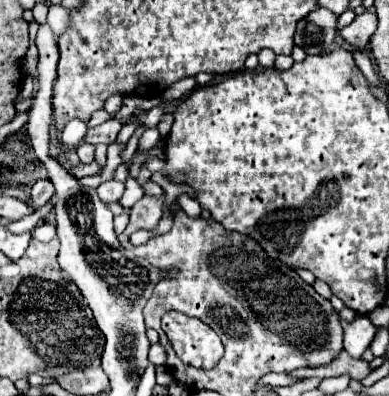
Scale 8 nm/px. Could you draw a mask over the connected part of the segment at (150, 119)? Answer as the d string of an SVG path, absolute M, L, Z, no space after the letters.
M154 107L154 109L150 109L148 113L142 113L140 119L142 119L142 125L144 125L146 129L150 129L150 127L156 127L156 125L160 123L162 115L164 115L164 109L162 109L162 107Z

